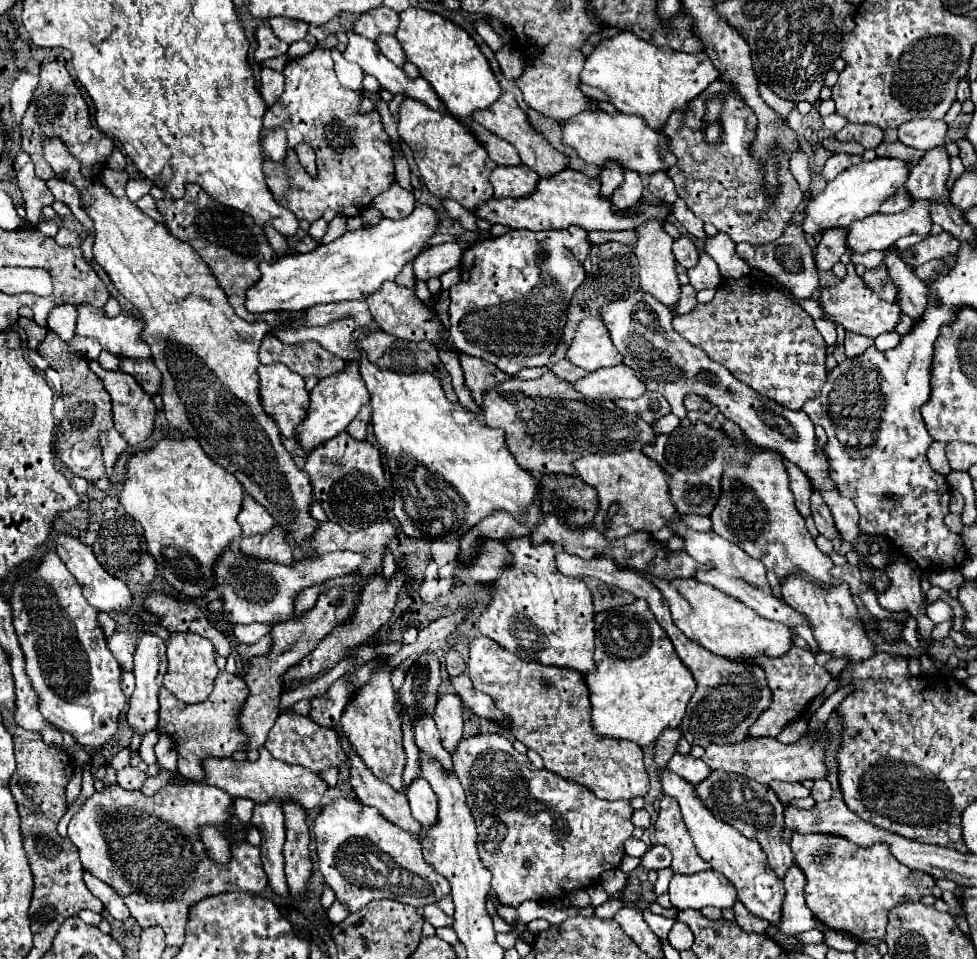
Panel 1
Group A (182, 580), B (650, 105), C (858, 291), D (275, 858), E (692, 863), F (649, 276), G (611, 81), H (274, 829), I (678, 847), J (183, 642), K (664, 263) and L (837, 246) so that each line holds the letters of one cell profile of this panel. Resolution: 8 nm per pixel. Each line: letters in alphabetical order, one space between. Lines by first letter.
A
B G
C
D H
E I
F K
J
L

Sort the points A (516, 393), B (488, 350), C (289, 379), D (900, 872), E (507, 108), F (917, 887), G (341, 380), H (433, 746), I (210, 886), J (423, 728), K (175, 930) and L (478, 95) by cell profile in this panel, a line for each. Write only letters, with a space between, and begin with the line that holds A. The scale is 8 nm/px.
A
B
C
D F
E
G
H J
I K
L

